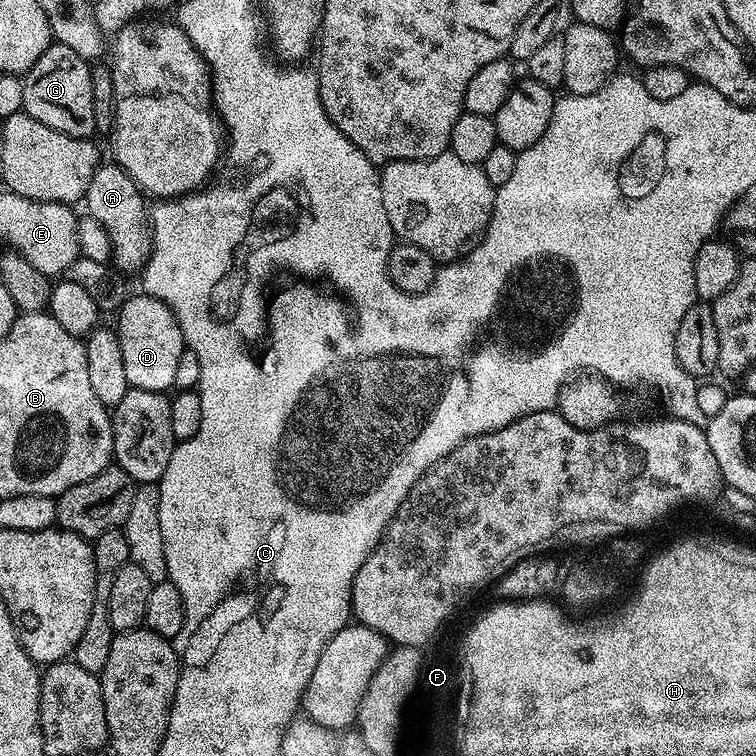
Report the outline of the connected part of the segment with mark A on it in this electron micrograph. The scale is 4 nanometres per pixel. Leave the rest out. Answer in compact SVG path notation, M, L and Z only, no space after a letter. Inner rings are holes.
M104 162L94 170L94 178L90 178L86 197L86 212L110 234L115 267L125 273L135 268L136 271L143 269L152 253L152 221L149 205L144 205L144 200L145 193L134 183L132 175L119 164Z

